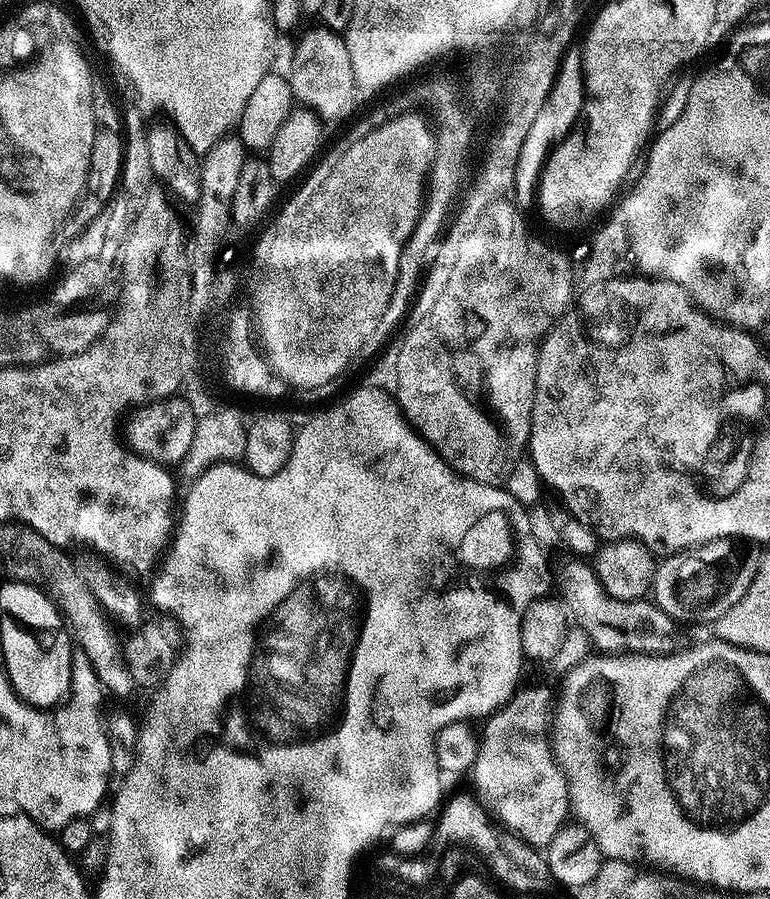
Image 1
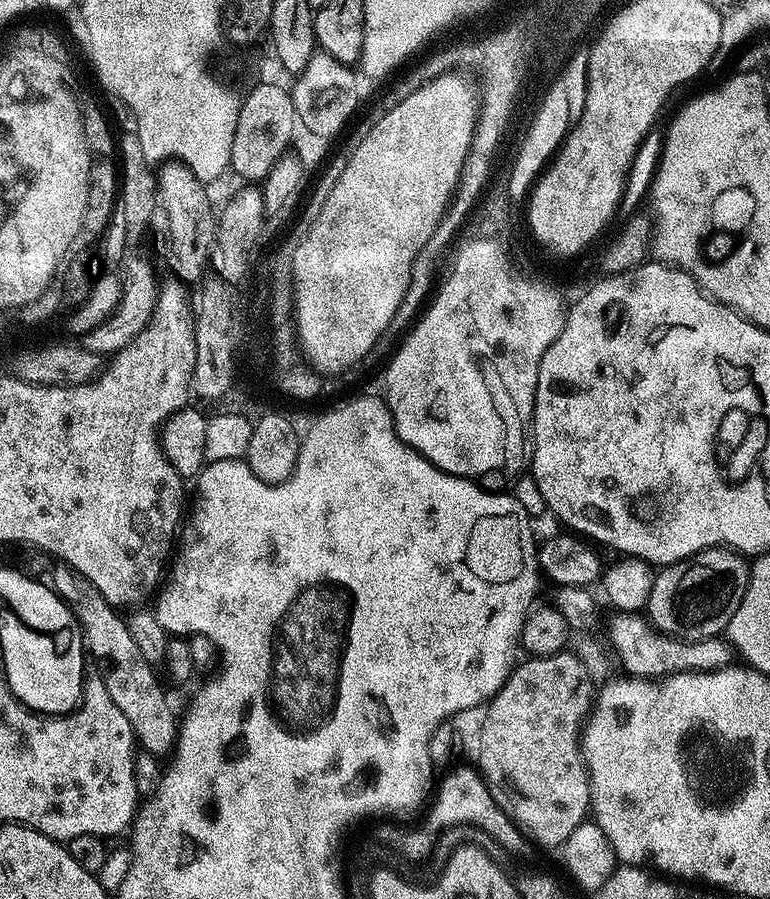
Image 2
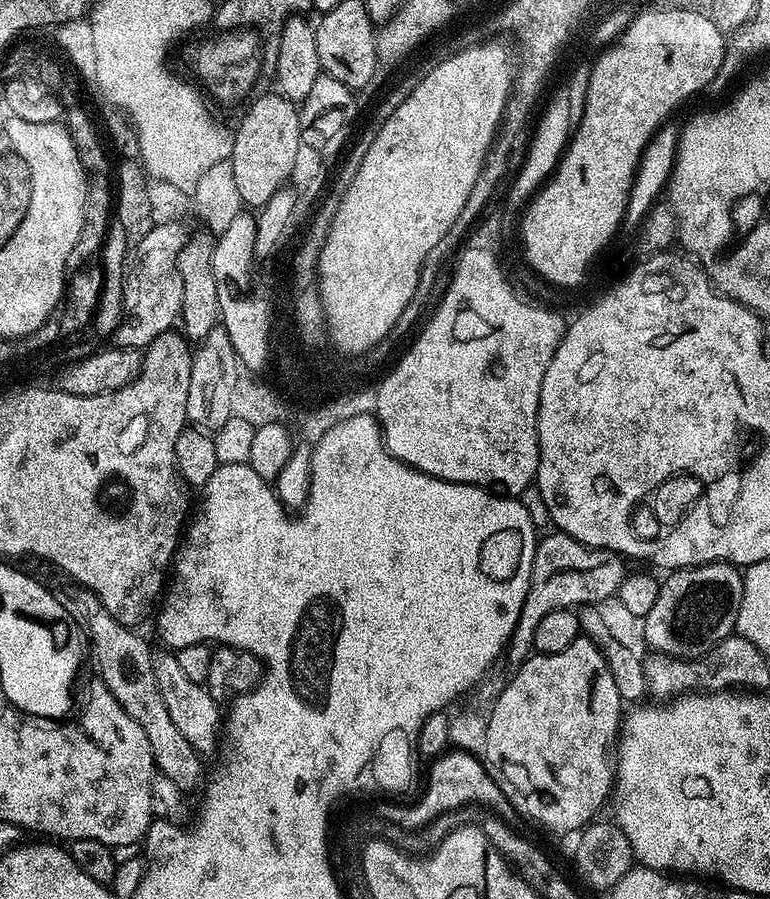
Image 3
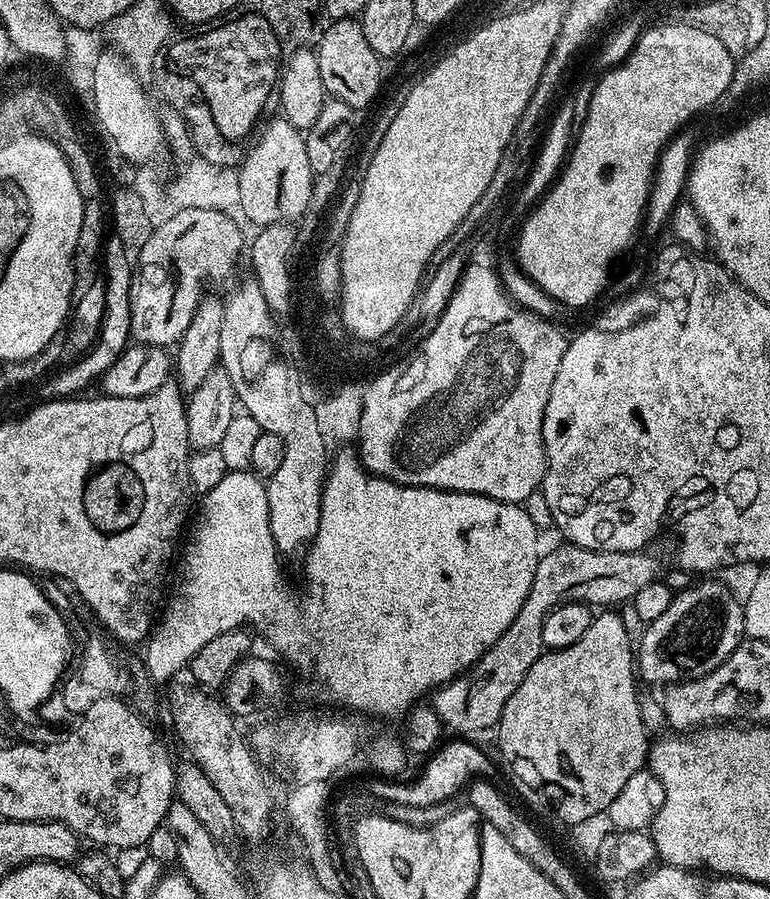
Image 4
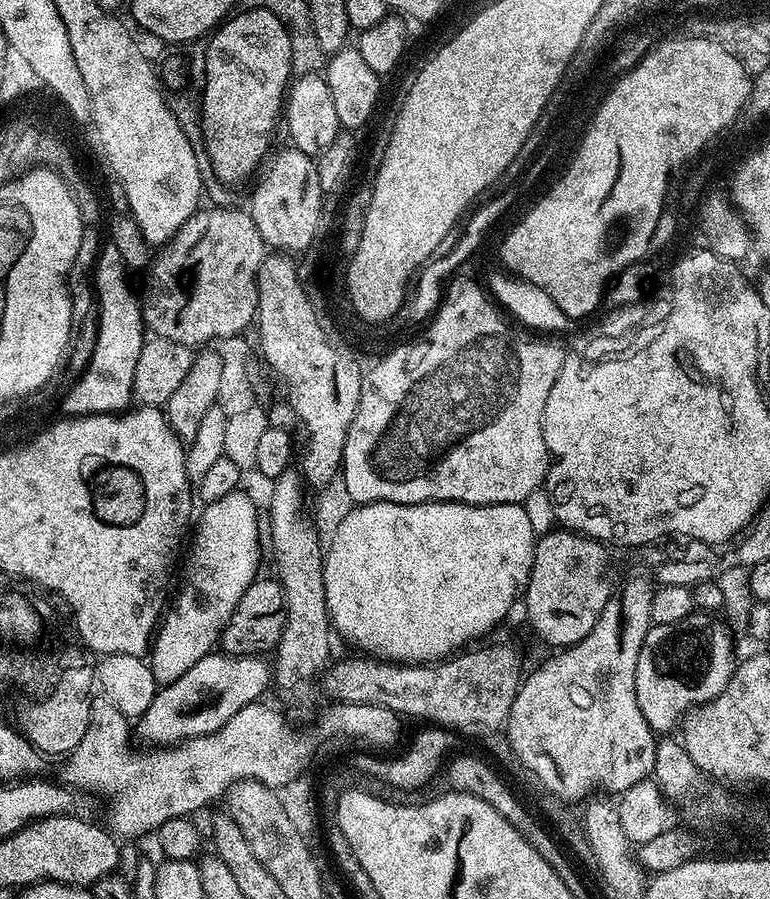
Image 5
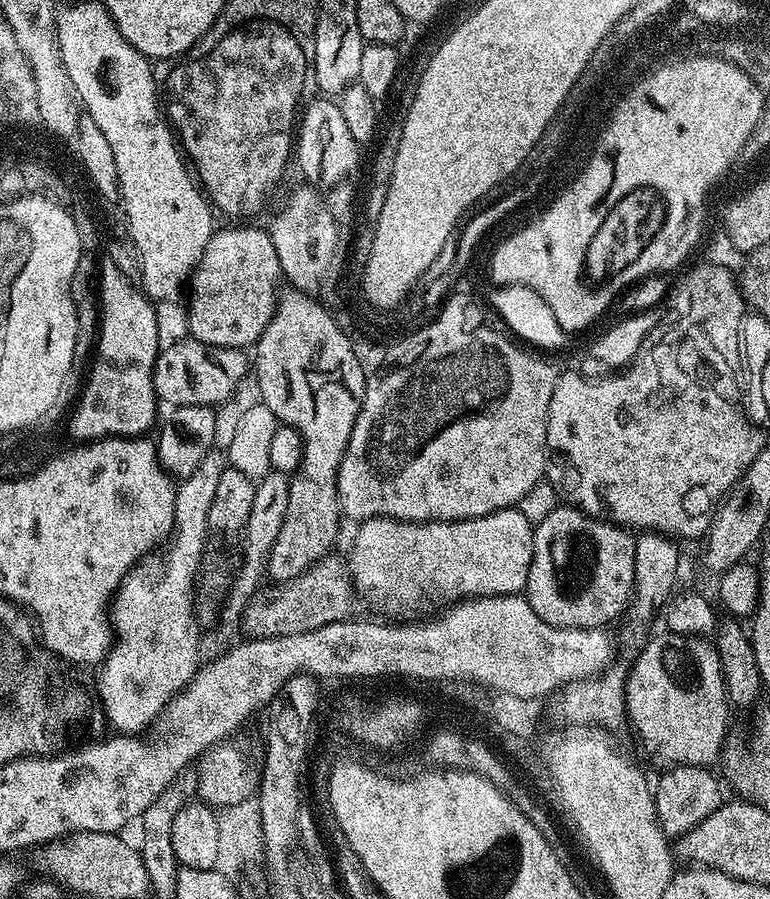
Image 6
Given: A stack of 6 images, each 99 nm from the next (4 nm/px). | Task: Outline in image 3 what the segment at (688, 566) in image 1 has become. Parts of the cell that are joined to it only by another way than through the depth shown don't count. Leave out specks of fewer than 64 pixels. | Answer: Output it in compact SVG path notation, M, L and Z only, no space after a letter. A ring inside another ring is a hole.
M723 562L715 564L699 564L693 568L678 568L663 577L658 598L654 602L654 610L643 617L644 640L653 649L653 653L661 656L676 656L680 660L699 660L705 656L718 642L733 635L738 610L744 593L744 578L739 567Z

